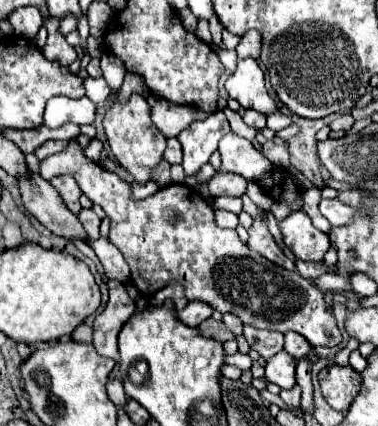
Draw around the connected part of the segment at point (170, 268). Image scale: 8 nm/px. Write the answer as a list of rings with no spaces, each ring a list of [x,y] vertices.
[[[75,138],[67,140],[61,152],[41,160],[39,170],[45,180],[61,174],[73,176],[81,192],[105,210],[111,220],[109,242],[125,256],[131,282],[143,296],[151,296],[167,284],[179,282],[189,302],[201,300],[221,314],[231,312],[253,328],[281,334],[297,332],[313,348],[333,348],[341,342],[341,332],[333,314],[327,312],[323,294],[309,280],[301,278],[299,272],[283,270],[249,250],[235,230],[219,228],[213,208],[195,188],[169,184],[145,200],[135,200],[131,198],[129,184],[85,158]]]

